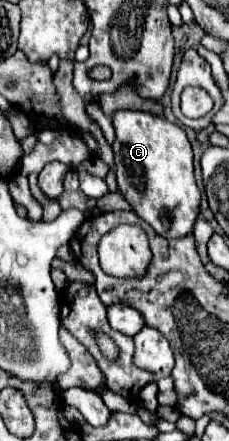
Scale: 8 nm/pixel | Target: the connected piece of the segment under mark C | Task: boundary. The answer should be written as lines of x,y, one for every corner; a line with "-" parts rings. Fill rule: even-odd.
120,110
112,116
116,140
118,190
134,206
134,212
164,238
182,238
192,232
200,214
200,190
194,180
194,154
186,132
164,116
142,110

